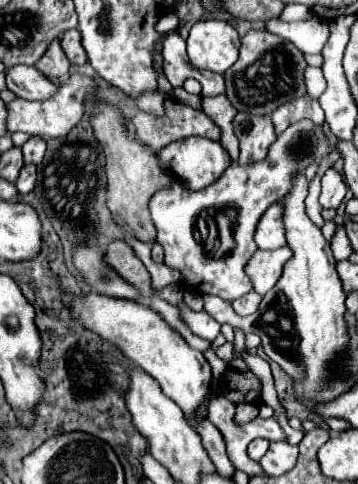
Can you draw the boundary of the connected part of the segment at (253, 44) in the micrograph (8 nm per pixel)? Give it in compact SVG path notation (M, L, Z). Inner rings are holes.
M253 29L243 37L239 61L223 75L227 85L227 99L237 111L257 117L271 115L279 105L305 93L303 81L305 65L307 63L303 59L303 53L291 41L273 35L265 29L263 31Z

